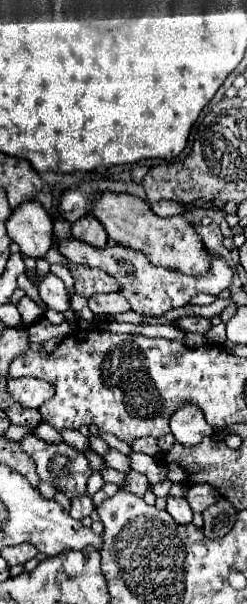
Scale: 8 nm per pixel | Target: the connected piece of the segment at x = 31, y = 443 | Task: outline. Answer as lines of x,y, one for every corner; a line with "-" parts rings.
33,433
25,435
21,447
29,457
33,457
37,465
37,475
43,481
63,491
69,499
85,493
87,479
93,471
81,451
75,451
67,443
45,443
37,439

